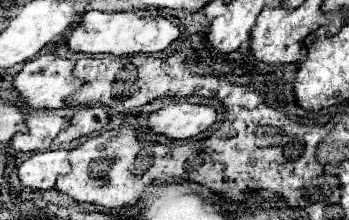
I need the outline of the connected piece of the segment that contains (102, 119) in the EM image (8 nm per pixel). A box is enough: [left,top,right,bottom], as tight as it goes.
[55,105,109,145]

